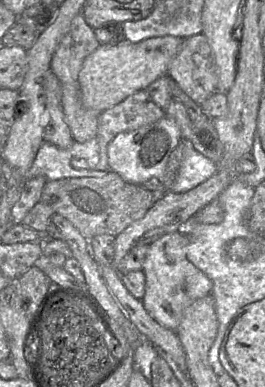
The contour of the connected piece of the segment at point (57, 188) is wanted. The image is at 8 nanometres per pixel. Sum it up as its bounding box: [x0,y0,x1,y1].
[40,169,154,240]

